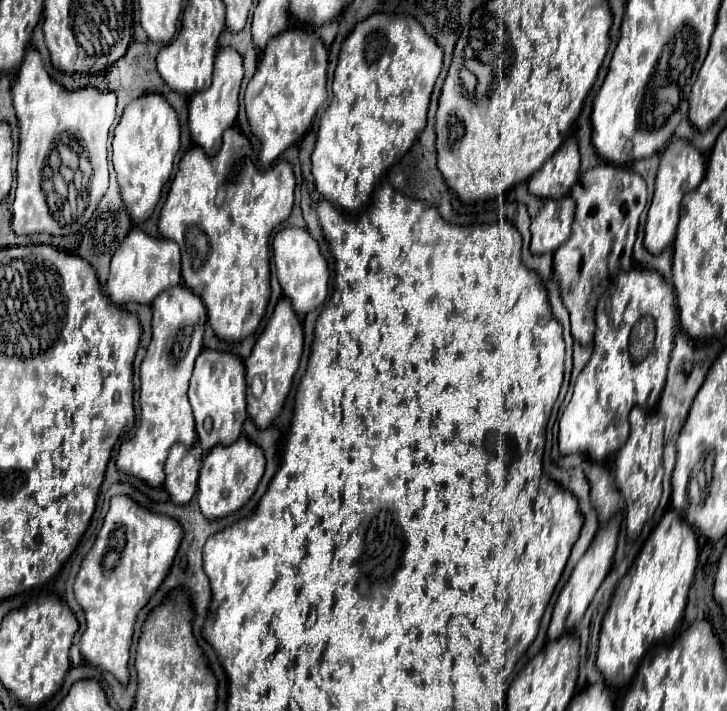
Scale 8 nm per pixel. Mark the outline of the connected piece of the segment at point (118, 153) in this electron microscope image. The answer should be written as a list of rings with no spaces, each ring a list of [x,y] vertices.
[[[146,94],[138,100],[132,100],[124,108],[124,114],[114,130],[112,148],[112,164],[122,200],[130,212],[130,218],[138,224],[154,212],[162,194],[162,186],[172,174],[172,164],[180,148],[180,126],[174,108],[160,94]]]

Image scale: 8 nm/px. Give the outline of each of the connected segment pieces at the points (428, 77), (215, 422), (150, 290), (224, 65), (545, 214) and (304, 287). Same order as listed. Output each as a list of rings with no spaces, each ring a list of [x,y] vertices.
[[[376,12],[356,24],[356,28],[342,42],[332,82],[334,98],[328,110],[320,116],[318,140],[312,152],[312,174],[316,190],[322,198],[330,200],[336,206],[342,206],[344,210],[356,210],[370,200],[380,174],[410,150],[412,142],[426,126],[430,94],[440,68],[442,50],[426,34],[422,24],[414,20],[414,16]]]
[[[204,348],[200,356],[196,358],[188,398],[194,410],[194,418],[196,418],[198,440],[204,450],[210,450],[214,444],[228,444],[230,440],[236,440],[246,420],[244,360],[232,352]]]
[[[132,228],[118,252],[112,256],[106,292],[114,304],[138,302],[152,304],[152,300],[166,288],[180,284],[180,248],[172,240],[152,238],[140,228]]]
[[[220,48],[216,54],[216,62],[214,62],[214,78],[208,90],[204,92],[196,92],[188,98],[188,126],[190,126],[190,134],[192,140],[206,150],[206,156],[214,156],[214,152],[218,152],[218,148],[222,146],[222,132],[226,128],[230,128],[230,124],[236,122],[236,114],[238,114],[238,90],[240,90],[240,82],[242,82],[244,70],[242,70],[242,56],[234,50],[234,48]]]
[[[564,196],[560,200],[546,200],[530,226],[530,250],[534,254],[554,252],[560,244],[564,244],[564,240],[570,236],[574,214],[576,204],[570,196]]]
[[[284,228],[272,240],[274,262],[278,272],[278,282],[284,296],[294,304],[298,316],[306,316],[316,310],[328,296],[328,262],[320,252],[318,242],[304,228]]]

